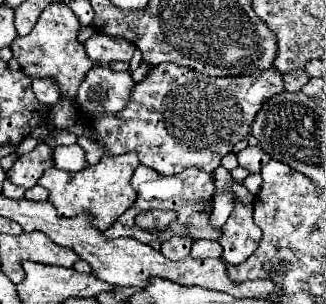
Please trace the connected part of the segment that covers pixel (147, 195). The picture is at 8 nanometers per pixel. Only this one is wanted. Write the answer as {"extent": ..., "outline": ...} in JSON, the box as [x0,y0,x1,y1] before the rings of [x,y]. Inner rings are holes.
{"extent":[103,166,221,244],"outline":[[[139,166],[131,178],[131,186],[137,190],[137,200],[135,204],[103,234],[107,238],[121,238],[121,236],[129,236],[135,238],[139,242],[149,244],[151,240],[169,240],[171,236],[179,236],[179,234],[189,234],[191,238],[207,238],[207,240],[217,240],[221,236],[219,230],[213,230],[209,224],[209,214],[205,214],[205,206],[203,200],[213,198],[215,186],[213,186],[213,174],[201,174],[201,170],[197,168],[189,168],[183,170],[177,176],[161,176],[155,170],[149,170],[145,166]],[[149,210],[175,210],[179,214],[177,222],[171,222],[165,230],[143,230],[135,224],[135,216],[149,212]]]}

